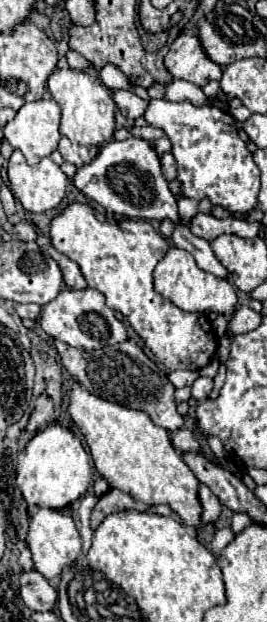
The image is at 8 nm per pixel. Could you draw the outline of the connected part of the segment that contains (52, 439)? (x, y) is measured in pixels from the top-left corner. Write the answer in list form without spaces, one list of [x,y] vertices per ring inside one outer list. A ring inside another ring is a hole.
[[[51,425],[39,431],[23,449],[17,467],[17,485],[29,505],[63,509],[81,499],[91,483],[91,463],[81,439],[63,425]]]

